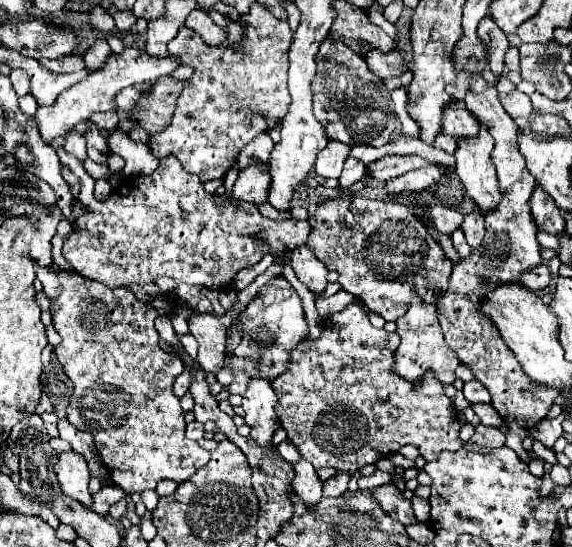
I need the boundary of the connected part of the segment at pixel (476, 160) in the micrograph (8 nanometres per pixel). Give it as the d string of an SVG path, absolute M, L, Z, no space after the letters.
M480 121L480 133L474 137L458 139L456 149L456 175L464 183L468 195L476 201L482 213L492 211L502 199L498 191L498 179L494 165L490 163L490 153L494 149L494 139L488 127Z

